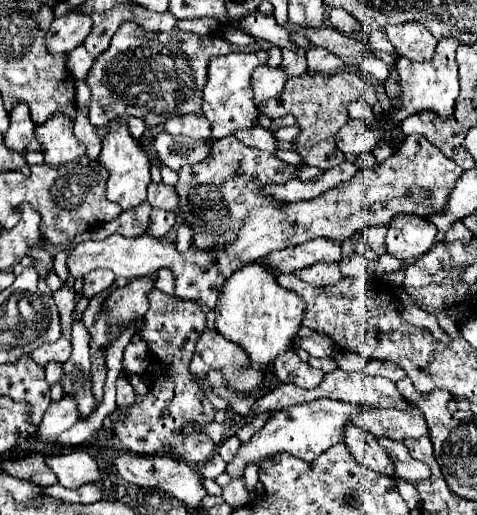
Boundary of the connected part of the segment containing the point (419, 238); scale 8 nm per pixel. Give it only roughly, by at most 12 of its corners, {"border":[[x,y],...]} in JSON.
{"border":[[419,215],[389,223],[387,253],[401,261],[431,249],[437,229]]}

